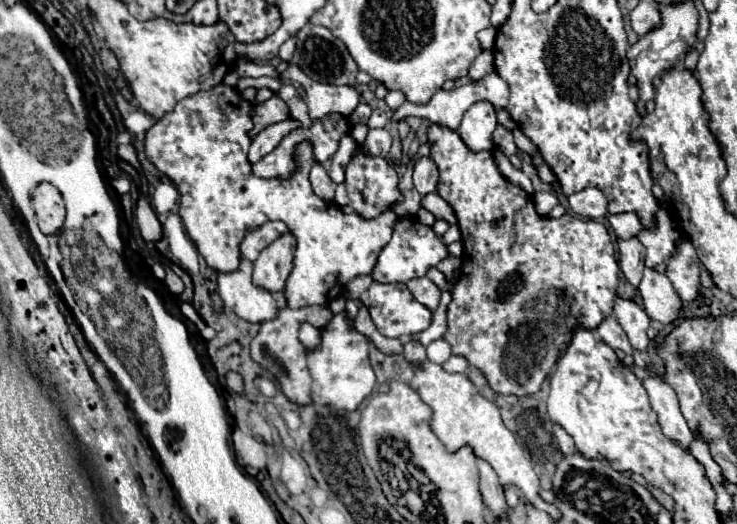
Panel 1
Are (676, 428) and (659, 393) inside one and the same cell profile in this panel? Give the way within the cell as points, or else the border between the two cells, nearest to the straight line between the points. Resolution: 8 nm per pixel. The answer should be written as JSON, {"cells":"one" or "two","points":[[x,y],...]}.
{"cells":"one","points":[[672,408]]}

